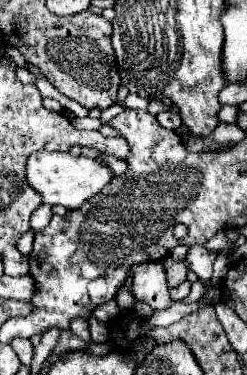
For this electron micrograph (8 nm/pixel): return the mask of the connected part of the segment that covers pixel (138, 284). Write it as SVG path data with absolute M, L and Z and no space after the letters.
M145 262L135 268L133 294L139 302L149 304L153 310L165 310L173 304L161 262Z

